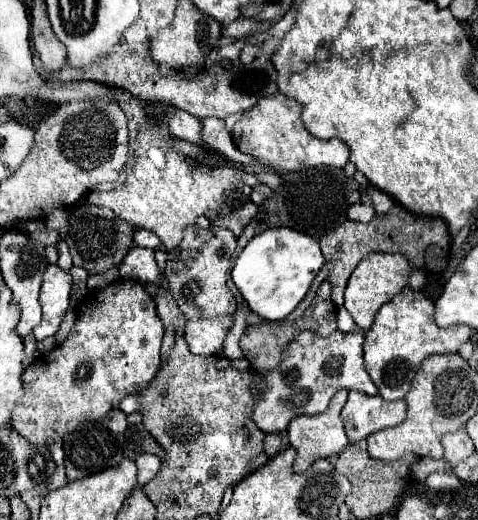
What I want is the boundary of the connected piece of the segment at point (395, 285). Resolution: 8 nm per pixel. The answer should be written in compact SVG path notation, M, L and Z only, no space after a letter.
M373 252L367 254L359 266L353 270L347 288L345 288L345 308L347 312L353 316L355 324L367 332L373 324L373 318L377 314L377 310L389 302L405 284L407 284L407 276L411 272L409 262L405 260L405 256L401 254L383 254L383 252Z

